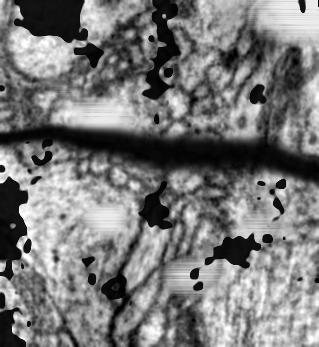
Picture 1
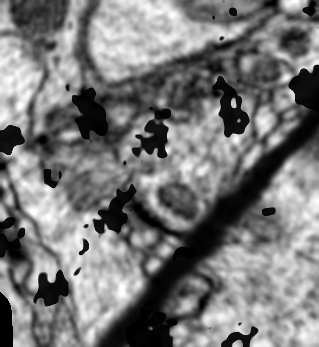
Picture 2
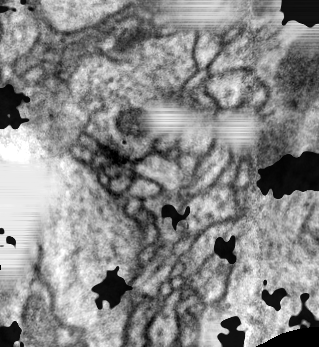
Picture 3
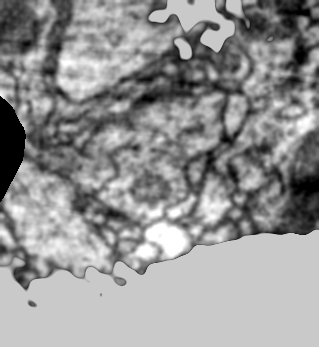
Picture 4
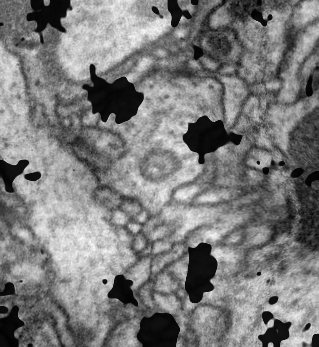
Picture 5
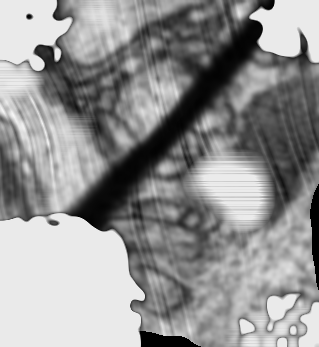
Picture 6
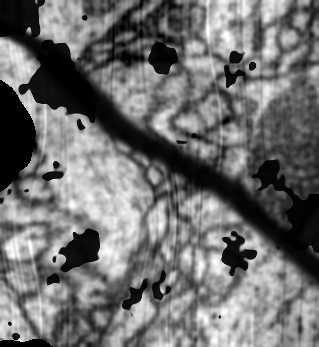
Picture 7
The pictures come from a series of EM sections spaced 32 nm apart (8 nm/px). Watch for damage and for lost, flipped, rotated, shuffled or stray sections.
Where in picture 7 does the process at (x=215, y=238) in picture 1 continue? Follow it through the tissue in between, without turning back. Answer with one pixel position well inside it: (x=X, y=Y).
(x=223, y=269)

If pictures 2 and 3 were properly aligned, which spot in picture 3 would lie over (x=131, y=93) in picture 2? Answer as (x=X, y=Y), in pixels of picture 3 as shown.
(x=82, y=38)

